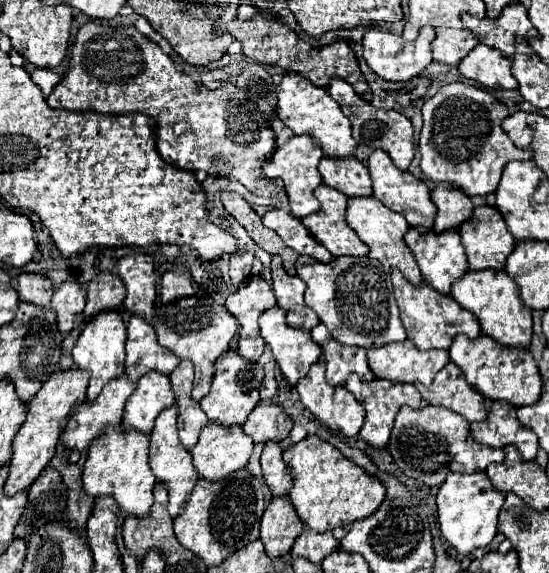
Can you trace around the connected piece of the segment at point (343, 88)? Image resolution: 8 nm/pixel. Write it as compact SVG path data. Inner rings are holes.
M334 78L334 80L330 82L328 94L340 104L342 112L344 112L344 114L348 116L348 120L352 122L352 134L354 134L354 140L356 140L358 144L364 142L364 144L370 146L372 150L380 148L380 150L388 152L390 158L392 158L392 162L396 164L396 168L408 170L408 166L410 166L410 162L412 162L412 158L414 158L414 142L412 142L412 124L410 124L410 120L408 120L404 114L400 114L400 112L396 112L396 110L374 108L370 102L362 100L362 98L354 92L354 88L352 88L348 82L344 82L344 80L340 80L340 78Z

